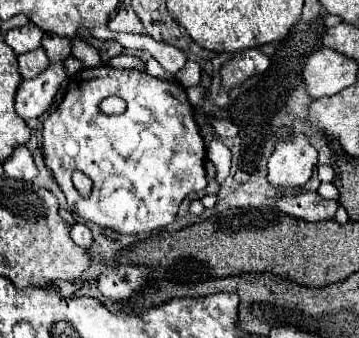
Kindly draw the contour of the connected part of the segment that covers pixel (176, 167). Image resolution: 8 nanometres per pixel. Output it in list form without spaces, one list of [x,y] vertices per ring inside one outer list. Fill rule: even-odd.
[[[111,66],[83,68],[69,82],[63,102],[43,122],[43,162],[53,172],[69,208],[83,220],[121,234],[141,234],[171,224],[183,198],[189,192],[205,190],[205,156],[207,148],[185,88],[177,80],[159,80],[139,70],[119,70]],[[107,96],[123,98],[127,110],[121,116],[103,114],[99,110],[99,98]],[[73,170],[79,170],[93,180],[93,192],[89,198],[83,198],[75,190],[71,182]]]

